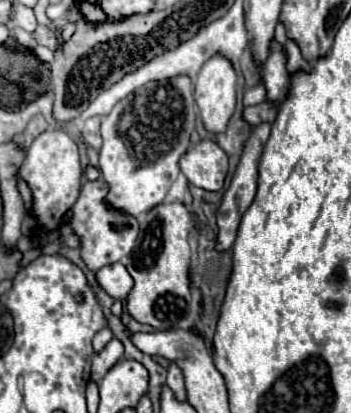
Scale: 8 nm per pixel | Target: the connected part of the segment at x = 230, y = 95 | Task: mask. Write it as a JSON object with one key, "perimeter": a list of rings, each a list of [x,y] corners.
{"perimeter":[[[214,55],[200,69],[194,85],[194,99],[204,129],[210,135],[224,133],[236,107],[236,71],[232,63],[222,55]]]}

